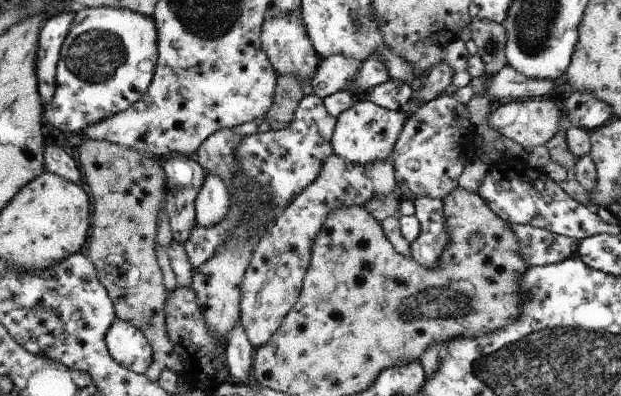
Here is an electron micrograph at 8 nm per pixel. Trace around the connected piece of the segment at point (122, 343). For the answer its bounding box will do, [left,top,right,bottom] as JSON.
[106,318,154,374]

